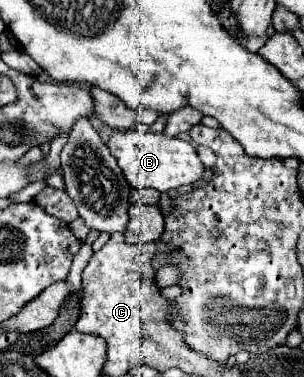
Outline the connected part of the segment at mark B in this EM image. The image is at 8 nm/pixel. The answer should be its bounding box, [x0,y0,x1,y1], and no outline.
[108,130,204,192]

